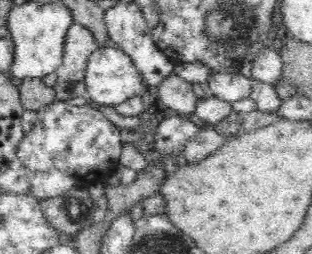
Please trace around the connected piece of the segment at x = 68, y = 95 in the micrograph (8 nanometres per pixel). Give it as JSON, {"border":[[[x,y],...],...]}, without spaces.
{"border":[[[79,23],[71,24],[67,32],[62,63],[56,70],[54,89],[57,100],[73,100],[81,96],[87,101],[90,100],[85,84],[87,62],[91,53],[99,47],[91,29]]]}

